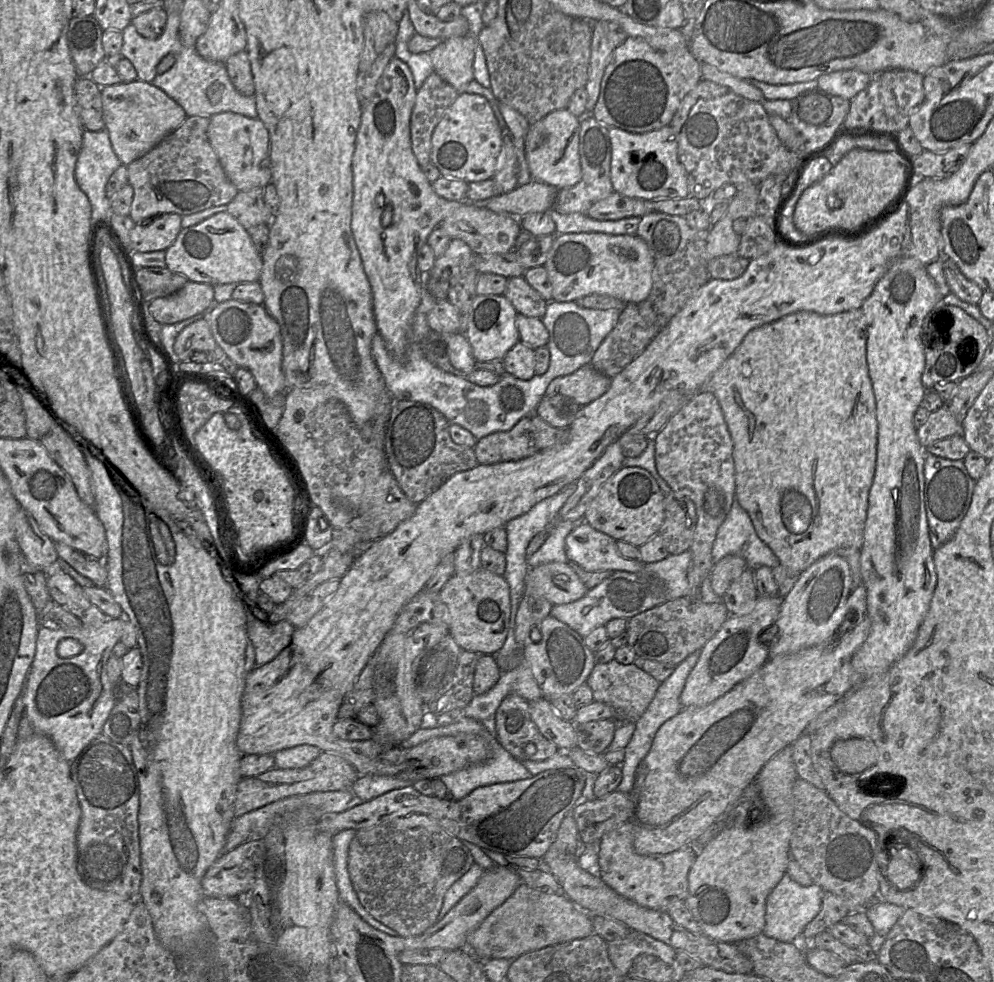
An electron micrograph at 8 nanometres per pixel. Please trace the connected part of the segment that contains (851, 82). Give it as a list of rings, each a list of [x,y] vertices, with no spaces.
[[[840,70],[817,78],[818,88],[832,95],[851,100],[872,80],[873,75],[858,70]]]

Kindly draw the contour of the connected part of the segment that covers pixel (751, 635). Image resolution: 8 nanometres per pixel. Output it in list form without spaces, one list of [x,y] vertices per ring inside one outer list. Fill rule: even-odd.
[[[779,595],[759,597],[750,613],[729,616],[720,630],[701,649],[697,664],[687,677],[680,696],[683,708],[703,707],[714,702],[753,675],[768,661],[769,646],[760,641],[760,635],[775,625],[783,599]]]

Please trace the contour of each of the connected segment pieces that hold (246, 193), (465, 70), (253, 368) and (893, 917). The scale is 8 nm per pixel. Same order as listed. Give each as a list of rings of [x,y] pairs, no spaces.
[[[264,188],[238,191],[227,211],[246,229],[259,224],[271,224],[273,215],[264,202]]]
[[[467,34],[444,39],[429,52],[435,72],[459,93],[474,79],[476,45],[477,37]]]
[[[229,299],[215,305],[202,319],[209,323],[218,345],[240,368],[248,369],[268,398],[286,392],[286,380],[282,370],[282,349],[280,326],[268,313],[264,305]]]
[[[882,901],[873,907],[868,907],[863,910],[874,927],[874,935],[868,944],[876,954],[880,951],[892,927],[906,910],[902,906],[886,901]]]

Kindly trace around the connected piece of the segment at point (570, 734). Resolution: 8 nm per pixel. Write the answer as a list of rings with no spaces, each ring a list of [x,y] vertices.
[[[548,699],[529,701],[529,711],[539,731],[554,742],[559,751],[566,752],[577,746],[575,724],[561,718]]]

